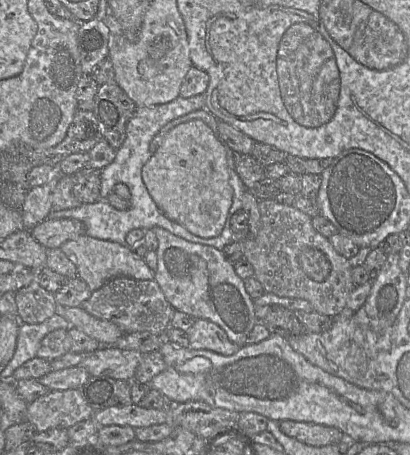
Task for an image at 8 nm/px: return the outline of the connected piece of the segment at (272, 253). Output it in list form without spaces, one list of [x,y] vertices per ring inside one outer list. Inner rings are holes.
[[[269,199],[259,201],[259,210],[261,220],[257,235],[238,240],[242,244],[243,257],[252,265],[254,277],[262,284],[265,292],[279,297],[304,299],[320,314],[330,317],[338,315],[346,307],[351,292],[356,288],[349,259],[339,254],[329,238],[314,229],[312,218],[295,206]]]

